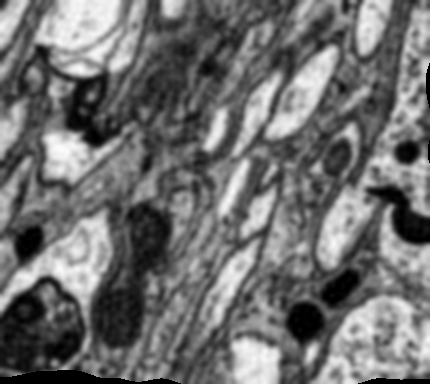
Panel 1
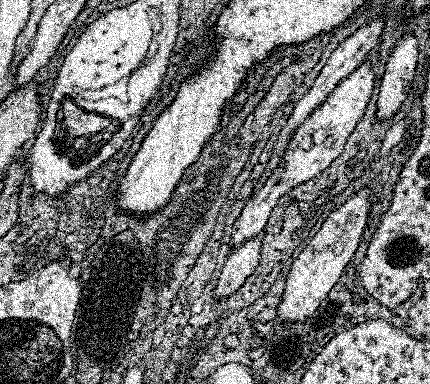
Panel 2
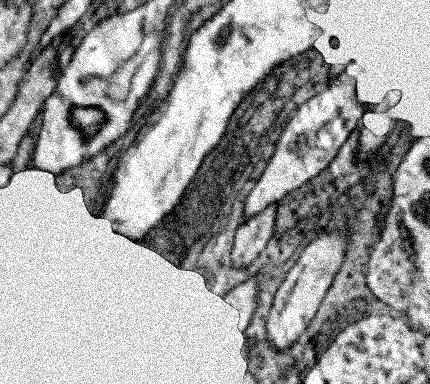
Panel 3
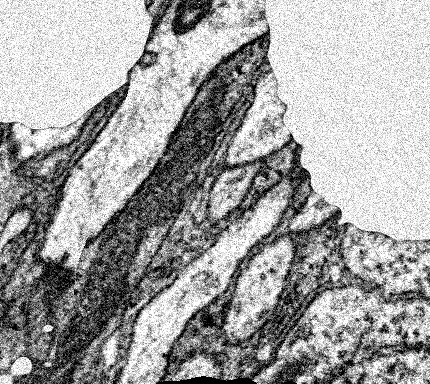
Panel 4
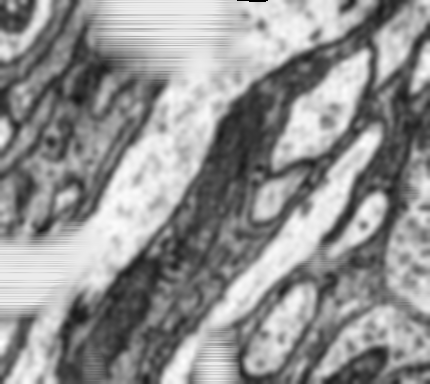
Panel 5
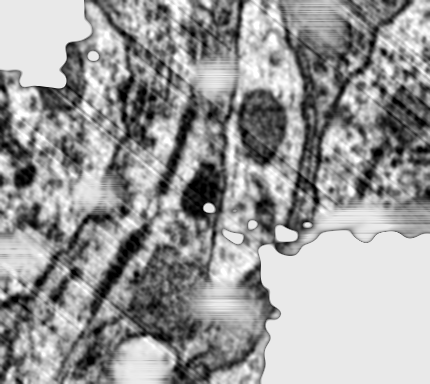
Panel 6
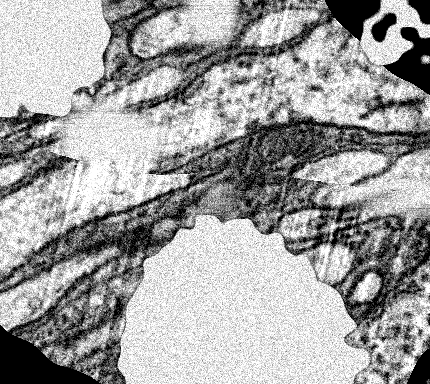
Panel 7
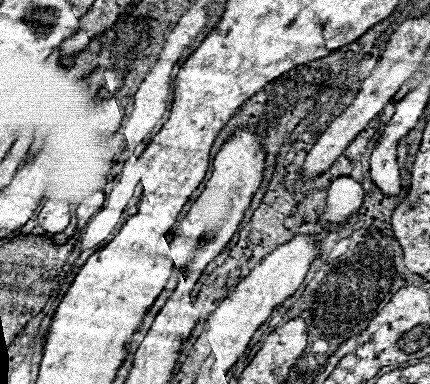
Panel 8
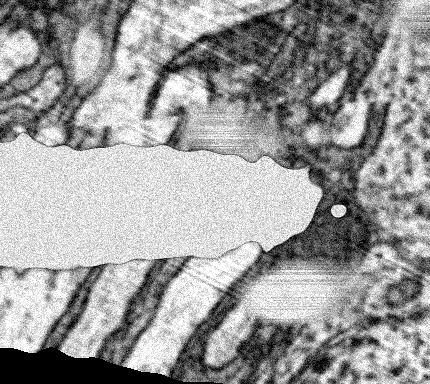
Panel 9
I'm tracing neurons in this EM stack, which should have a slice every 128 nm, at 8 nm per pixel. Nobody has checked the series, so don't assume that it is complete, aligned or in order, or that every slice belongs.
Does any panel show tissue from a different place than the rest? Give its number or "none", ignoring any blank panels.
6

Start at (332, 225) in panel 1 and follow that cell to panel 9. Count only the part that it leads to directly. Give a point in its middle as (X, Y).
(224, 345)

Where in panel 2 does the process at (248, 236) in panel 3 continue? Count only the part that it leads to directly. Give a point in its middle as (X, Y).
(242, 262)

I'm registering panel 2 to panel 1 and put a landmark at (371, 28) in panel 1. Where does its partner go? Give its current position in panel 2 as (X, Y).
(396, 70)

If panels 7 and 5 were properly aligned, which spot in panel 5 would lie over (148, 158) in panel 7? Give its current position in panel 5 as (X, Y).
(158, 193)

